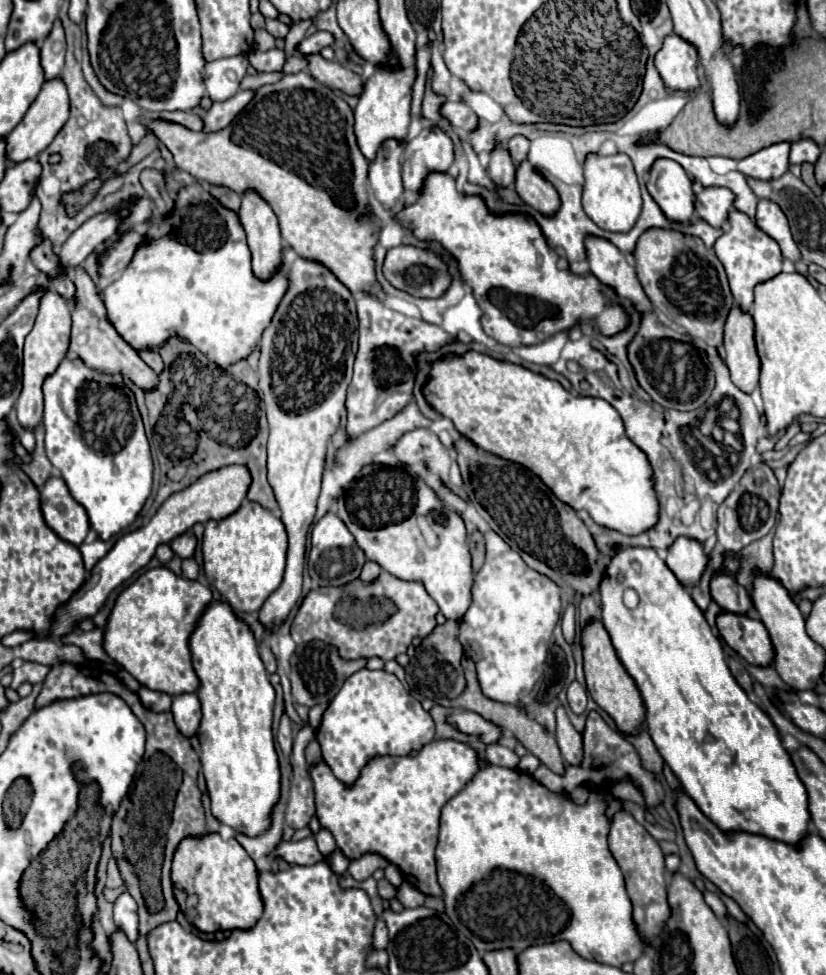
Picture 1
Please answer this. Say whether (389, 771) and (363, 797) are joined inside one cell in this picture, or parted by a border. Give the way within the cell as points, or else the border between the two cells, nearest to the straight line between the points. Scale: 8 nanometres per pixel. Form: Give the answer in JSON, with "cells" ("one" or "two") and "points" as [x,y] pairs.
{"cells":"one","points":[[373,778]]}

